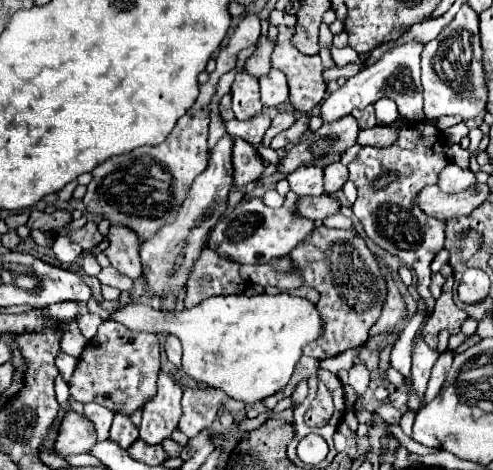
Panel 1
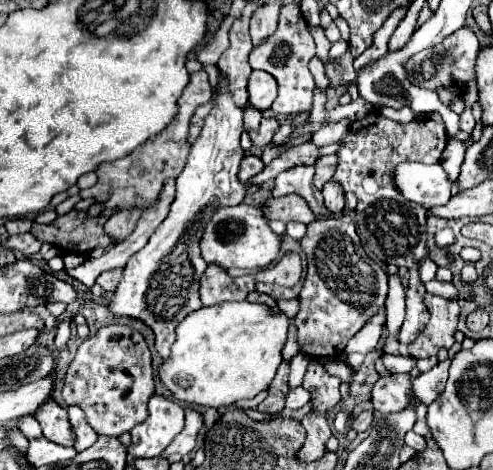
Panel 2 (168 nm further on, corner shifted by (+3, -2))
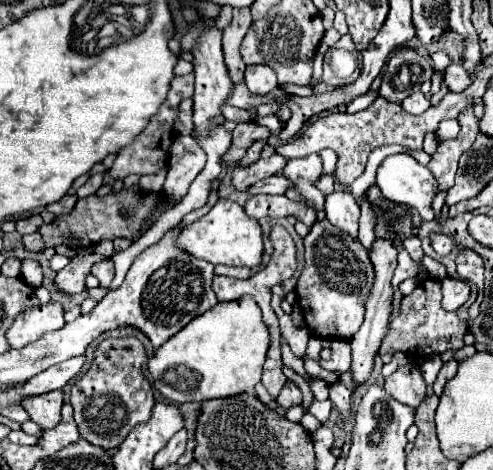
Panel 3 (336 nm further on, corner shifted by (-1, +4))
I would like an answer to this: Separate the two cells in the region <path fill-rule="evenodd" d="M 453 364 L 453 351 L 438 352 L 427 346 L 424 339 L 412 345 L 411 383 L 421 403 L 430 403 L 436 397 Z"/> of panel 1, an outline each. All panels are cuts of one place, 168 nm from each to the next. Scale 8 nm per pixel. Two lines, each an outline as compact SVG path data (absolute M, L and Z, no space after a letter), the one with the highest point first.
M417 339L412 345L411 383L414 394L421 403L425 399L426 387L430 381L432 368L439 357L440 352L427 346L424 339Z
M448 349L446 352L442 352L432 368L430 381L426 387L425 399L423 403L430 403L431 400L436 397L438 393L440 393L452 364L453 351Z

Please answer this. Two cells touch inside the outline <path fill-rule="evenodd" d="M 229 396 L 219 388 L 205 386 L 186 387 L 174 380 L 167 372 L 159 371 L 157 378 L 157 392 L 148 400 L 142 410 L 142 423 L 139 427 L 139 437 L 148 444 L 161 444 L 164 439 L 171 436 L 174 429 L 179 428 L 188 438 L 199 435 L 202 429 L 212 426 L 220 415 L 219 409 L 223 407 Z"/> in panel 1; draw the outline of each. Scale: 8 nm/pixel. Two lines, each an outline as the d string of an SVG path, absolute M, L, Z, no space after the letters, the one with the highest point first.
M159 371L157 392L142 410L139 437L148 444L161 444L171 436L182 416L183 387L167 372Z
M184 388L181 399L182 416L177 428L188 438L194 438L202 429L214 424L220 415L219 409L228 398L229 396L219 388Z

